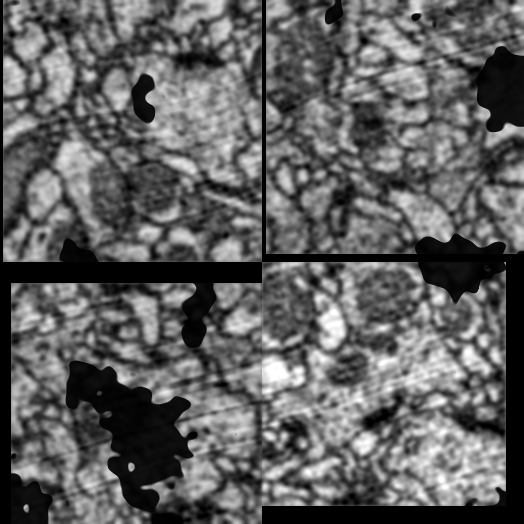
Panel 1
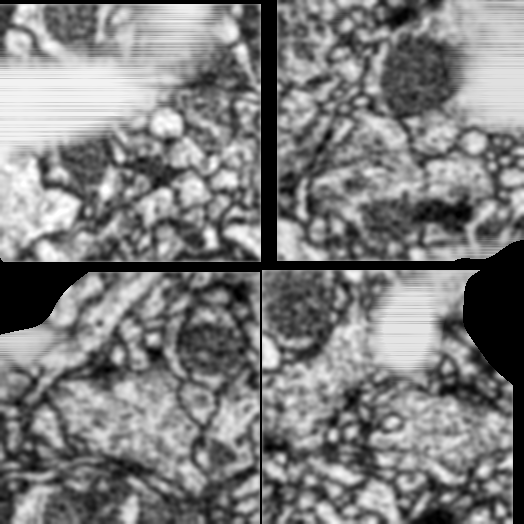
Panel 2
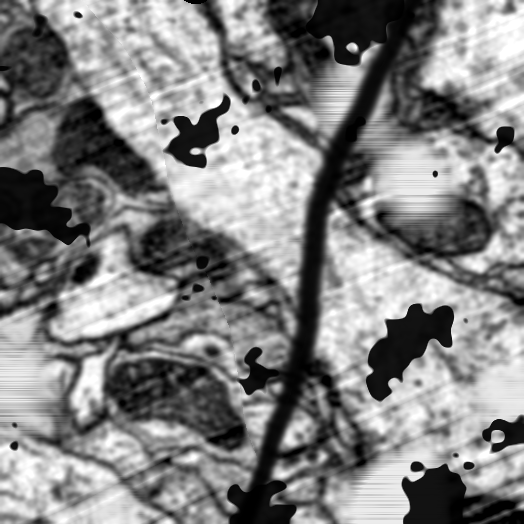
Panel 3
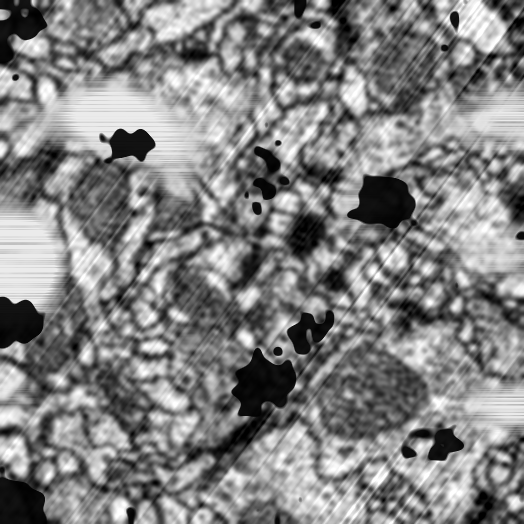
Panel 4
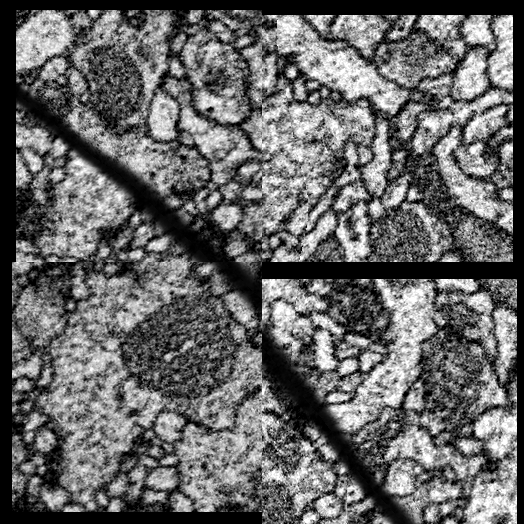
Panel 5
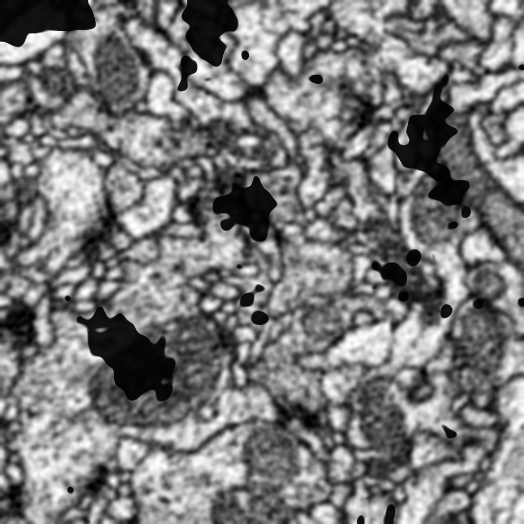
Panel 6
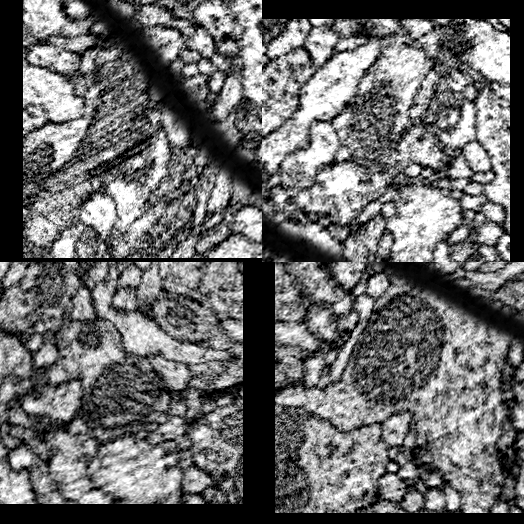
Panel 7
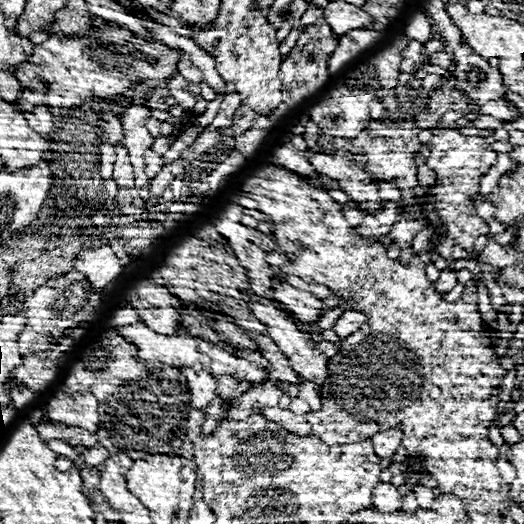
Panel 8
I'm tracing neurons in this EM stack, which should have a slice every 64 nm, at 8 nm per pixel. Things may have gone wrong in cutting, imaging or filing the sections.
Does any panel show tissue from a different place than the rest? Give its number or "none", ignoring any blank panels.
3

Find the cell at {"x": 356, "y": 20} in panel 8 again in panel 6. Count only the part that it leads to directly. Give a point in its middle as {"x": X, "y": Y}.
{"x": 166, "y": 4}

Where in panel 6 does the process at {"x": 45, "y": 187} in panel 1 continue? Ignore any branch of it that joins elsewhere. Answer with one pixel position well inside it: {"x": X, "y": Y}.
{"x": 479, "y": 247}

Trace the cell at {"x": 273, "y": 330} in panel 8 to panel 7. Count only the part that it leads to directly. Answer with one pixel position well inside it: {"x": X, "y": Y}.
{"x": 325, "y": 325}

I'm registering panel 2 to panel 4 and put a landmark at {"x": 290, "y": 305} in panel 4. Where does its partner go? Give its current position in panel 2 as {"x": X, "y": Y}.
{"x": 290, "y": 40}

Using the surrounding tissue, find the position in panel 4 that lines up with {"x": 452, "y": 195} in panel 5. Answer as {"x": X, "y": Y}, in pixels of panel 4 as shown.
{"x": 45, "y": 149}

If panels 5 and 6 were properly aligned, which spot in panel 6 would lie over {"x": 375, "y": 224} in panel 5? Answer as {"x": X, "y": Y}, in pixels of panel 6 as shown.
{"x": 406, "y": 192}

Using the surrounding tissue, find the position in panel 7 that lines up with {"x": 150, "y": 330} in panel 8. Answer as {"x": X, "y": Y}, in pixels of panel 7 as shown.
{"x": 140, "y": 326}

